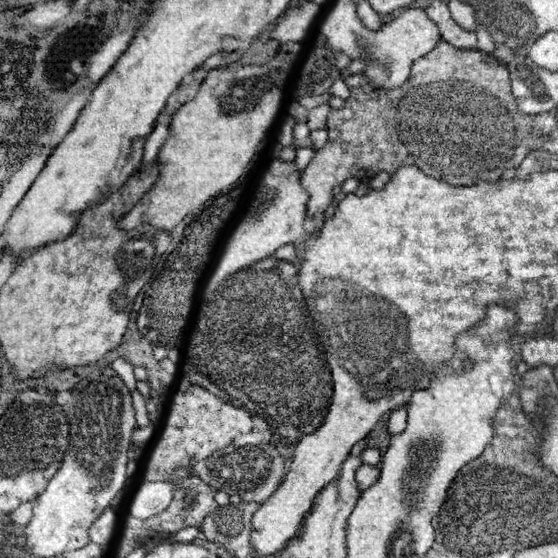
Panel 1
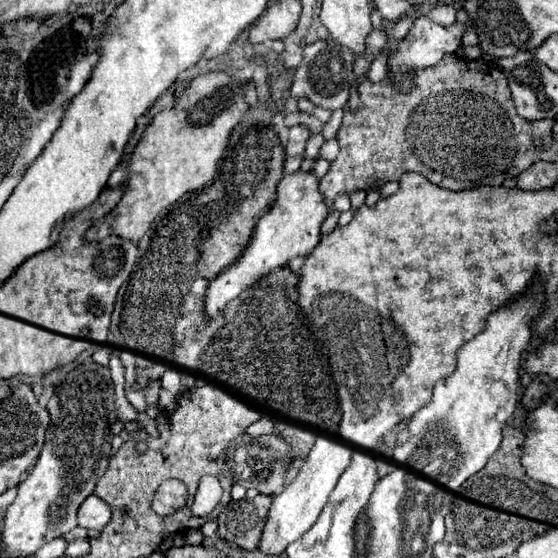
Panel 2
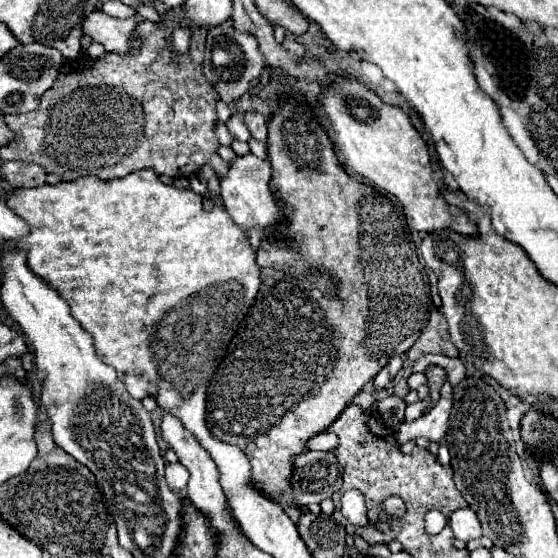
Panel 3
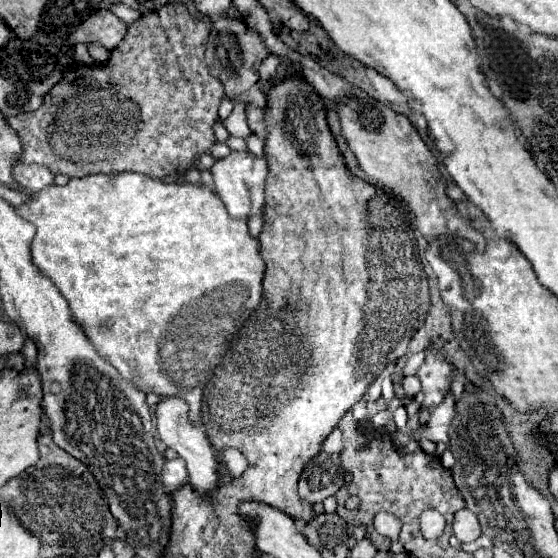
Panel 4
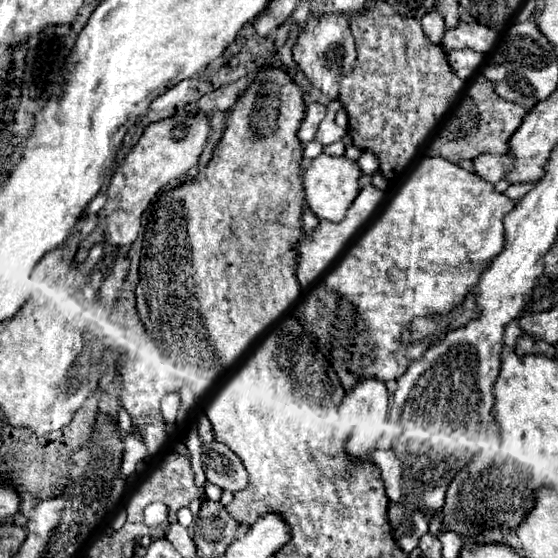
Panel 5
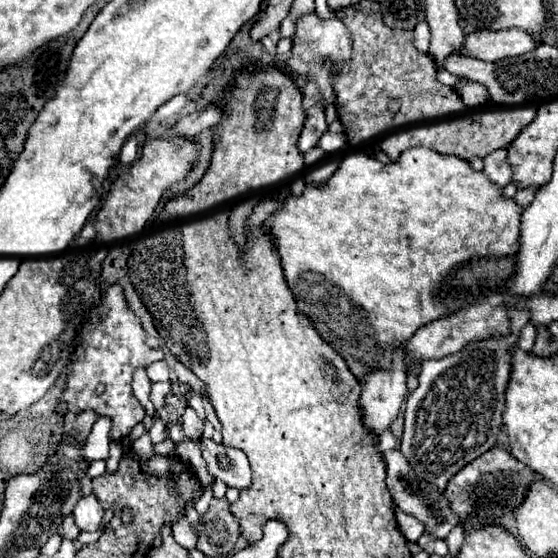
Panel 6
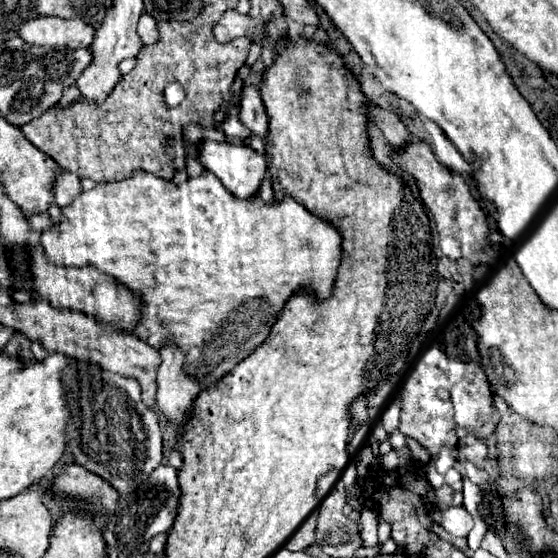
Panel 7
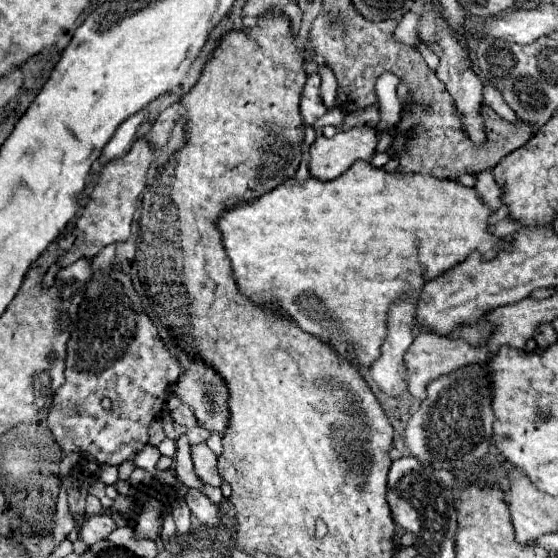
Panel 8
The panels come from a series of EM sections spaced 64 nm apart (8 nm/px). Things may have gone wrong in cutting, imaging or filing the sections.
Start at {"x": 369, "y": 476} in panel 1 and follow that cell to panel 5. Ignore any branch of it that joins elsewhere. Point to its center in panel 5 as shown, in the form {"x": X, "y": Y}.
{"x": 390, "y": 471}

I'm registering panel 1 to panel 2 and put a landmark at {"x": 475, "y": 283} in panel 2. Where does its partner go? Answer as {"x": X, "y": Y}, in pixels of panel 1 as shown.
{"x": 468, "y": 270}

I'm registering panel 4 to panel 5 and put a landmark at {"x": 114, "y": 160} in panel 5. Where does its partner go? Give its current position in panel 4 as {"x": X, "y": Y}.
{"x": 444, "y": 158}

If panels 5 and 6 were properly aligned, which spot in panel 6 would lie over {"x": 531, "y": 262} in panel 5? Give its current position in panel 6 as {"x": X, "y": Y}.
{"x": 547, "y": 266}

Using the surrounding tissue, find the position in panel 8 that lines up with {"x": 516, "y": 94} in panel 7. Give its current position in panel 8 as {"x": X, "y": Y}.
{"x": 52, "y": 84}

